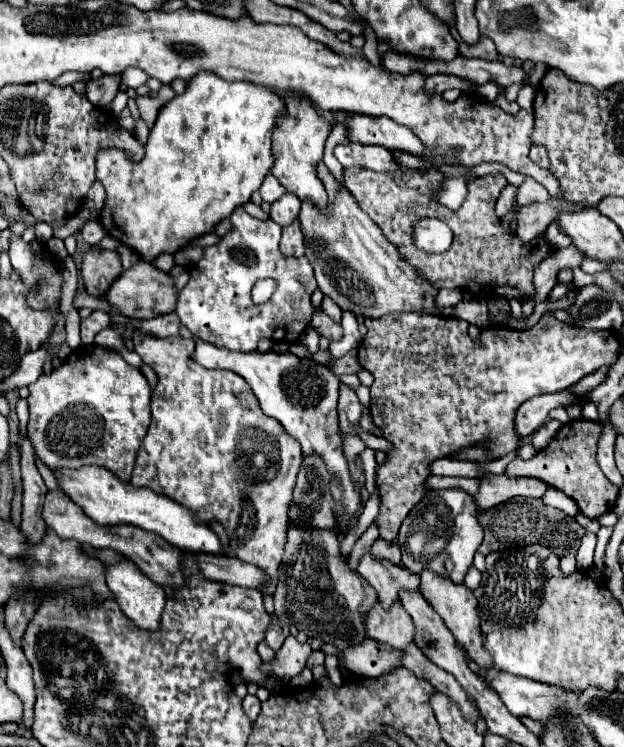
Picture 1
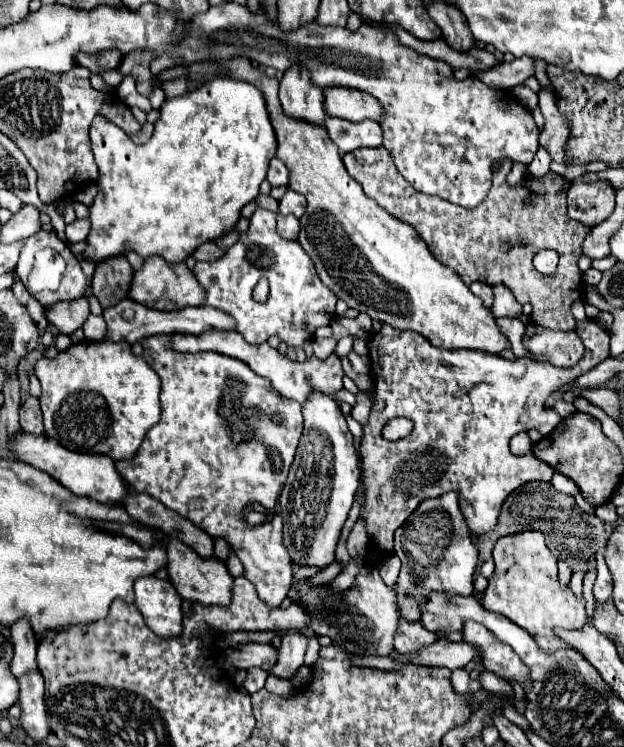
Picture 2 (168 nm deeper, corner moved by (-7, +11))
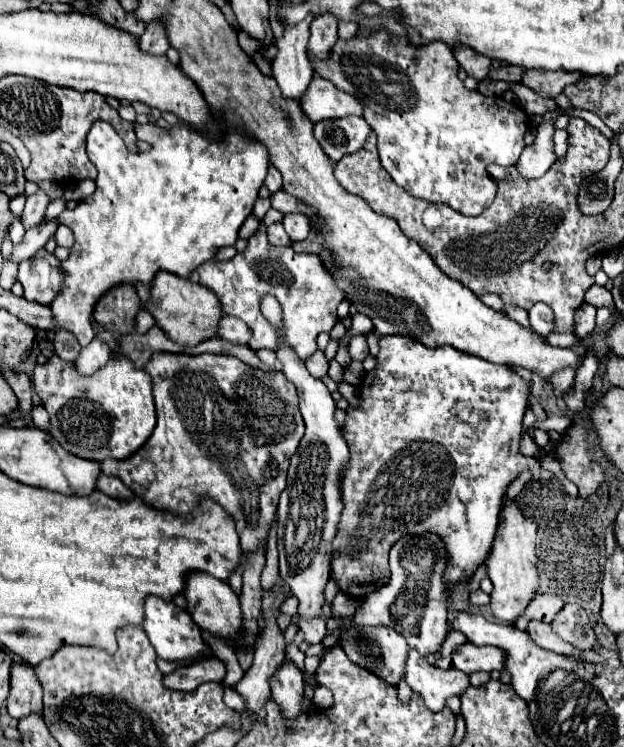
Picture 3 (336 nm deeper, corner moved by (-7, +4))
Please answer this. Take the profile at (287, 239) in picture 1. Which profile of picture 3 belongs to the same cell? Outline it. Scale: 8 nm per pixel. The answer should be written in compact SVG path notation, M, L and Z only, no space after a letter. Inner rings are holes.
M271 224L271 226L267 228L267 238L269 238L271 244L275 244L275 246L291 246L291 244L293 244L291 238L287 236L283 224Z

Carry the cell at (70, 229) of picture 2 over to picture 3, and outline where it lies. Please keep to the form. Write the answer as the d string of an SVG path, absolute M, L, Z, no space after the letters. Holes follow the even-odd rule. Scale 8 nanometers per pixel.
M59 226L55 232L55 238L57 238L57 246L71 248L75 244L75 236L73 236L71 228L67 228L67 226Z

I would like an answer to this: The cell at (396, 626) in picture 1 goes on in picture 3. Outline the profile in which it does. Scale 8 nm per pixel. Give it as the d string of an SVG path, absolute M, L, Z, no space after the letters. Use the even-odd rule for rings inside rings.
M411 648L407 656L405 682L423 696L427 708L433 708L433 712L443 710L447 698L461 696L469 688L467 674L455 669L439 670L415 648Z

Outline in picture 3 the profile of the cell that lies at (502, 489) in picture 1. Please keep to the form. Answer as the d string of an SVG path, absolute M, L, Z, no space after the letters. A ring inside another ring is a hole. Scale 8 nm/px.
M383 336L379 340L381 350L377 354L377 366L375 370L367 372L363 376L363 382L359 386L359 396L361 396L361 406L359 408L349 408L347 410L347 420L343 424L343 436L349 444L351 452L351 462L343 478L343 514L341 522L337 528L337 536L333 540L333 562L331 562L331 578L337 580L341 592L353 596L353 598L363 598L375 588L387 584L389 580L389 550L391 546L399 540L403 534L423 534L423 532L437 532L443 536L447 550L449 550L449 568L447 568L447 580L451 580L451 586L457 584L459 580L469 578L479 564L485 562L487 554L491 552L491 544L495 540L497 524L499 524L499 512L503 508L503 498L509 488L509 484L525 470L533 474L535 480L541 478L541 464L537 460L525 458L519 454L519 436L523 432L523 416L529 406L529 390L531 384L525 382L513 368L509 366L499 366L493 362L487 362L483 358L459 352L451 346L439 346L439 348L427 348L421 342L407 338L407 336Z

